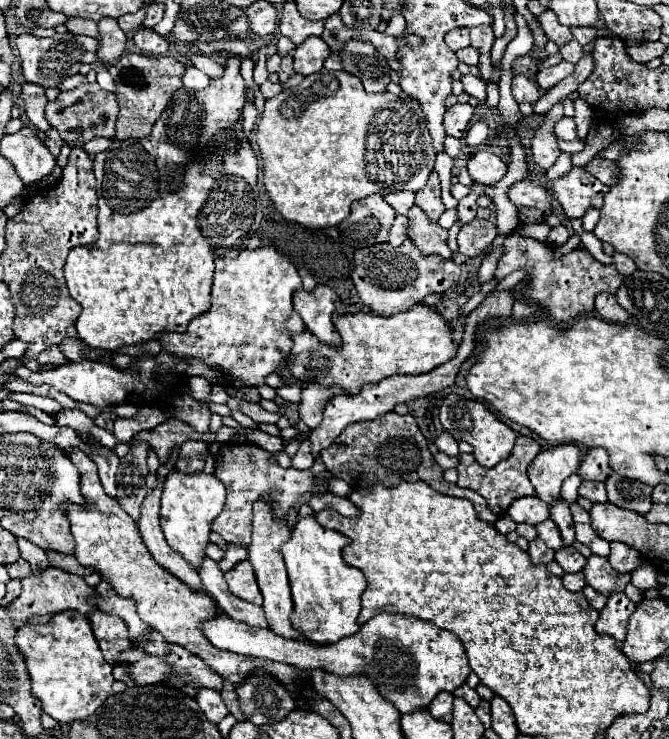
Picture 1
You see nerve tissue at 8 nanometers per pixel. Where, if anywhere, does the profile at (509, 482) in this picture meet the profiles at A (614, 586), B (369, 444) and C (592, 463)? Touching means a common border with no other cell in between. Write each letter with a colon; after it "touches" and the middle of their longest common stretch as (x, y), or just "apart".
A: apart
B: touches (481, 496)
C: apart

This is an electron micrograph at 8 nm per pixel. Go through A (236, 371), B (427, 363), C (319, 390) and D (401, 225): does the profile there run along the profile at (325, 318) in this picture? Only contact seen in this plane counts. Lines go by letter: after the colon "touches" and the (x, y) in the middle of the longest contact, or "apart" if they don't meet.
A: touches (295, 311)
B: touches (328, 344)
C: apart
D: apart

